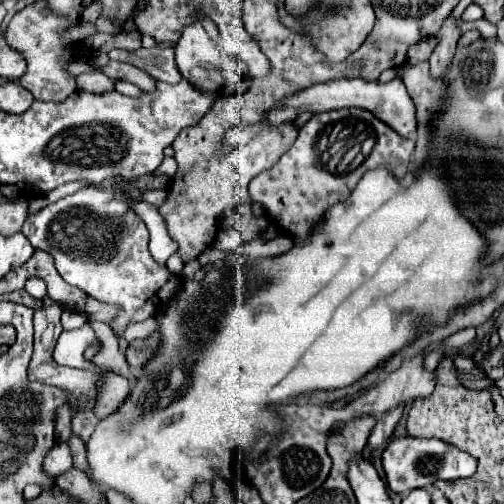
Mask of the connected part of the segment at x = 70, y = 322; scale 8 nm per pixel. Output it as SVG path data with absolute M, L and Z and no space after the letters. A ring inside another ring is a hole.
M63 310L63 316L61 316L61 326L63 326L63 330L81 328L85 322L87 322L87 316L85 316L85 314L73 312L73 310Z

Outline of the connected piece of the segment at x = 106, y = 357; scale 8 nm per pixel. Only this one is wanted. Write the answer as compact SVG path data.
M89 322L97 334L97 338L101 340L101 350L93 356L93 362L97 366L107 366L111 370L115 370L117 374L123 374L130 383L134 383L137 377L131 373L127 362L125 362L125 356L119 352L117 348L117 338L111 330L109 324L103 324L103 322Z

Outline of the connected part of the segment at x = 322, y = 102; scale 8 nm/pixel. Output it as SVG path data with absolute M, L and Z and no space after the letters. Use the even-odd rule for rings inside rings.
M339 78L339 80L331 80L331 82L323 82L323 84L313 84L307 90L301 90L299 94L291 94L291 96L285 96L283 100L279 100L265 114L261 126L275 128L279 124L297 120L305 112L319 114L319 112L327 112L327 110L335 110L335 108L349 108L349 106L357 106L357 108L365 108L365 110L373 112L379 120L383 120L387 126L391 126L397 134L401 134L405 138L413 136L417 130L415 106L411 104L411 98L409 98L401 78L393 78L391 82L367 82L363 78Z

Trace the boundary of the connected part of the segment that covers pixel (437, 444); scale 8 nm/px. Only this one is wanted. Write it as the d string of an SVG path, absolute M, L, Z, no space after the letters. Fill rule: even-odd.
M393 438L383 450L383 470L387 478L389 490L397 494L407 494L415 488L423 488L427 484L435 484L437 480L457 480L469 478L477 470L477 460L467 452L461 452L441 440L425 440L425 438Z

